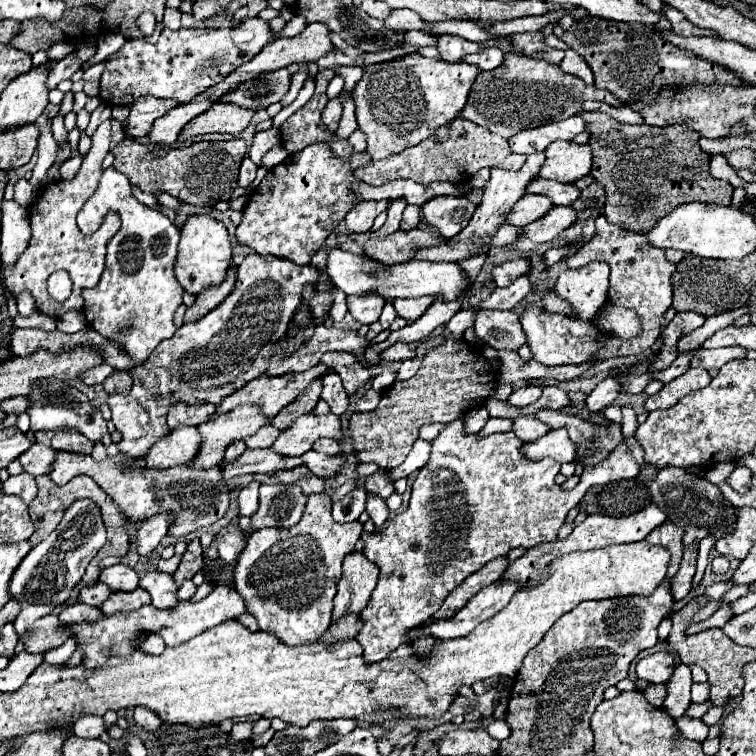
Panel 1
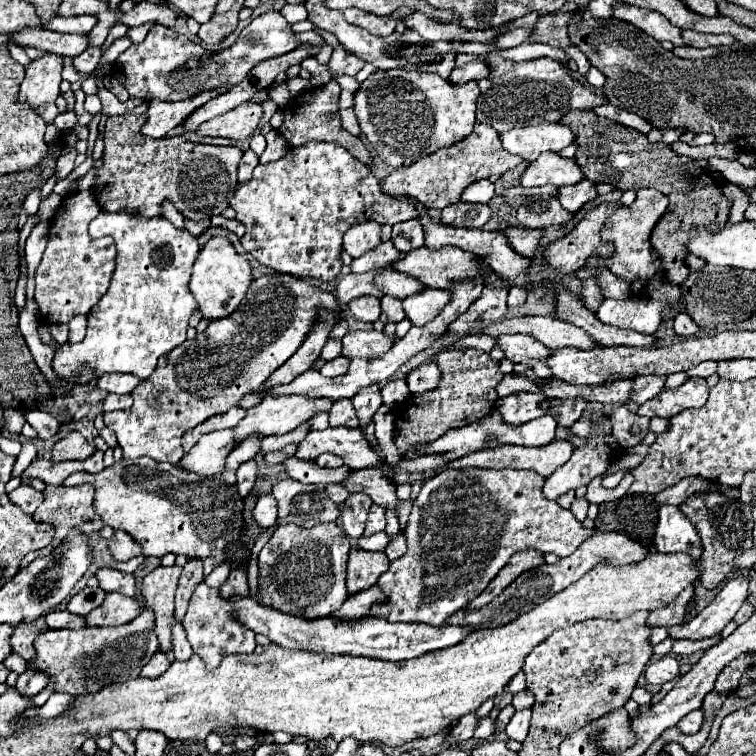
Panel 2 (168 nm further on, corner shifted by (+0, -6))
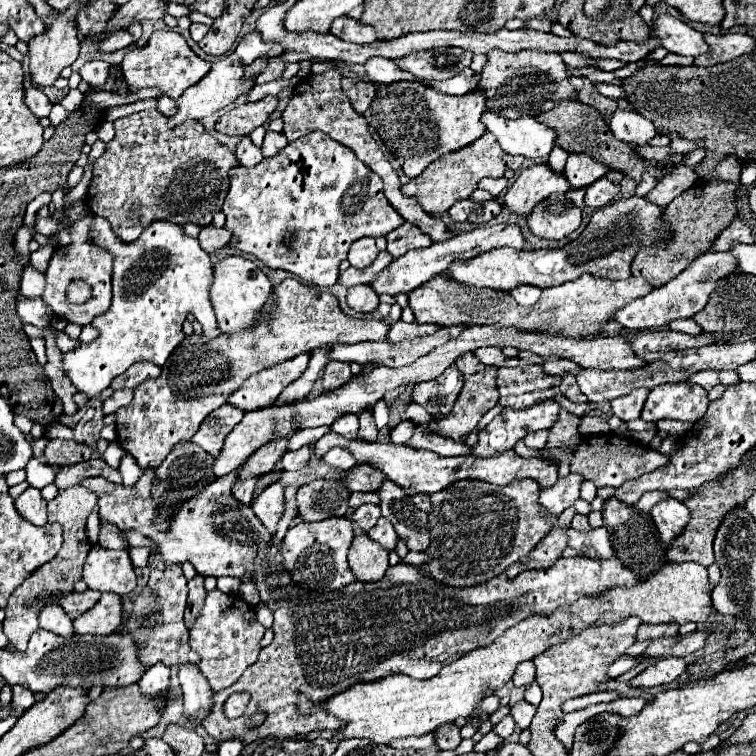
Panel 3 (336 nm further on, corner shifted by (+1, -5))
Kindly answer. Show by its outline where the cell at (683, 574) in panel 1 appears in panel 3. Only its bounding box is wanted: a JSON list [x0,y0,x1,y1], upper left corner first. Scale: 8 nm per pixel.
[638,625,680,641]

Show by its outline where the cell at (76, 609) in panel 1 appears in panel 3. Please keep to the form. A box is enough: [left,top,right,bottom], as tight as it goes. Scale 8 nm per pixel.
[40,605,74,637]

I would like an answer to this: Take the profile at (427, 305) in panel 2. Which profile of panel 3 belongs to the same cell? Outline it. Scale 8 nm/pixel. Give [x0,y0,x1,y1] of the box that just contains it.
[408,275,652,337]

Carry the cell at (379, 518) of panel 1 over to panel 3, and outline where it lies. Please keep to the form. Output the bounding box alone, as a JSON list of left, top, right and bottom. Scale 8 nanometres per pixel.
[366,517,398,551]

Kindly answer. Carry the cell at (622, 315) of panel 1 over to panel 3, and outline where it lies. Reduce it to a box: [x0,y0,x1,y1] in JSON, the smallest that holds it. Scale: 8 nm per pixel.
[614,251,736,331]

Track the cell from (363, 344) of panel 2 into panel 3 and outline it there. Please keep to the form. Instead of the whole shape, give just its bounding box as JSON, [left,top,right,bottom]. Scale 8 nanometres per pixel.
[386,321,438,343]

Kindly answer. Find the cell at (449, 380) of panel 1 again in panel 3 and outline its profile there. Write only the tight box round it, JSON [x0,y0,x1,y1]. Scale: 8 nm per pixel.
[432,353,498,443]

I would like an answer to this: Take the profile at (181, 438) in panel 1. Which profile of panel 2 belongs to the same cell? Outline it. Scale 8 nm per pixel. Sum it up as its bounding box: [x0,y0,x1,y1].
[181,430,237,476]

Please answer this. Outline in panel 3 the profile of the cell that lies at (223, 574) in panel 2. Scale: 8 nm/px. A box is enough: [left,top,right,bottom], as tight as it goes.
[217,577,240,595]

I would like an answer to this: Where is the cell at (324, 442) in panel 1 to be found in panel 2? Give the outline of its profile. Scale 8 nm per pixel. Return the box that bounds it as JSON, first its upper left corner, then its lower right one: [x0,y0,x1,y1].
[315,454,343,468]

